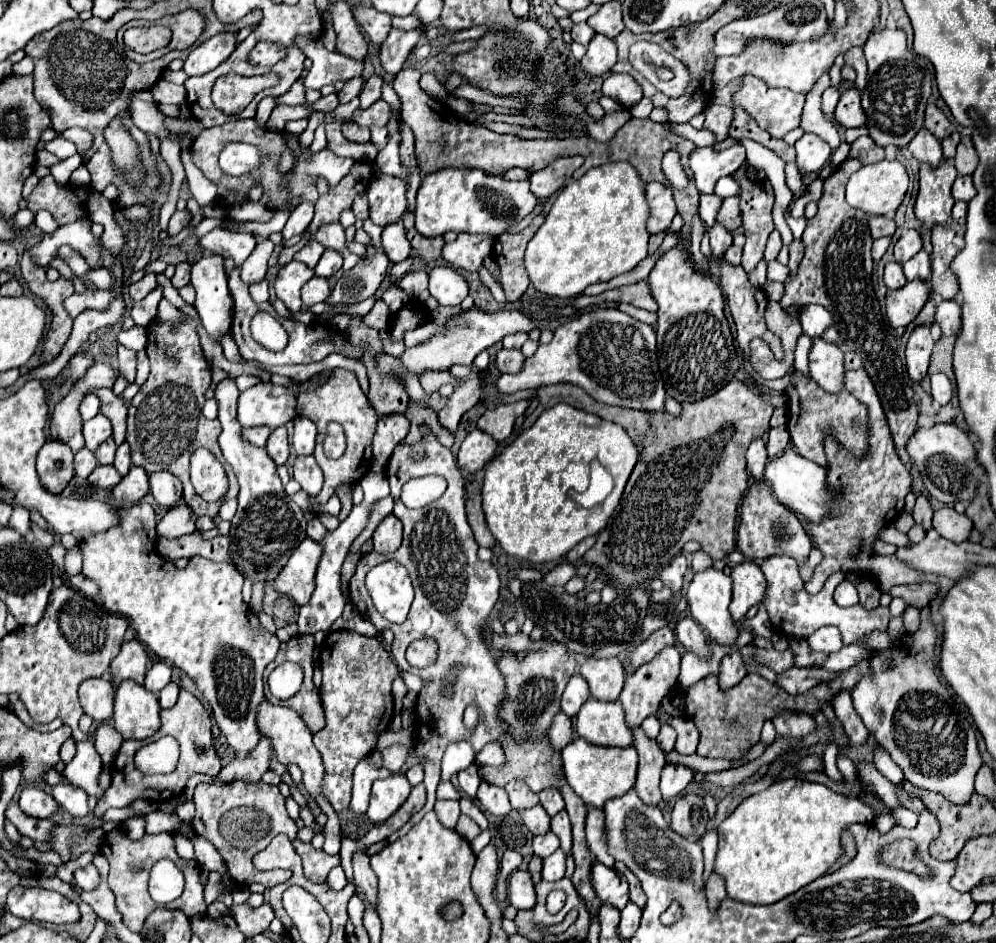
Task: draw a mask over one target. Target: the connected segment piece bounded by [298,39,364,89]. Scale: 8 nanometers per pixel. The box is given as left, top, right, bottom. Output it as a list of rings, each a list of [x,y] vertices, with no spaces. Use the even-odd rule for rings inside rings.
[[[298,41],[304,49],[306,57],[312,59],[310,81],[306,81],[306,89],[322,89],[324,85],[334,85],[336,81],[348,81],[354,75],[362,75],[362,61],[354,61],[340,53],[328,51],[322,41]]]

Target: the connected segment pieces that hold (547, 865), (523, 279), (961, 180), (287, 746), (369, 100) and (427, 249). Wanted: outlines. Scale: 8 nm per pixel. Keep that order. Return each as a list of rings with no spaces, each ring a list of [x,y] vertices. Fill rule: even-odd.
[[[562,849],[552,853],[550,857],[544,859],[544,869],[542,869],[542,879],[544,881],[560,881],[566,871],[566,855]]]
[[[538,213],[530,221],[530,225],[524,231],[520,231],[518,235],[496,237],[494,261],[500,267],[500,287],[504,289],[508,303],[518,301],[530,285],[522,259],[524,259],[526,245],[532,239],[532,233],[536,233],[542,223],[544,223],[544,213]]]
[[[966,175],[966,177],[956,177],[954,185],[952,185],[952,195],[956,201],[970,201],[974,195],[976,195],[976,189],[972,185],[972,177]]]
[[[262,701],[260,703],[260,709],[256,711],[256,725],[258,725],[258,731],[270,739],[272,743],[272,749],[274,749],[274,755],[276,759],[282,763],[282,765],[290,765],[290,763],[296,763],[300,769],[302,769],[302,775],[304,775],[304,787],[306,791],[310,793],[310,797],[316,797],[320,795],[320,785],[322,785],[322,777],[324,777],[324,767],[322,767],[322,759],[320,759],[320,753],[318,749],[314,747],[312,743],[312,731],[304,725],[302,717],[290,709],[290,707],[284,707],[284,705],[270,705],[268,701]]]
[[[372,75],[366,81],[366,89],[360,93],[360,109],[368,109],[374,101],[380,99],[382,85],[384,85],[384,79],[380,75]]]
[[[406,213],[404,215],[404,227],[406,227],[406,239],[410,241],[412,249],[426,261],[436,261],[440,259],[440,251],[442,251],[442,237],[434,237],[434,239],[428,239],[428,237],[422,237],[416,229],[414,229],[414,215],[412,213]]]

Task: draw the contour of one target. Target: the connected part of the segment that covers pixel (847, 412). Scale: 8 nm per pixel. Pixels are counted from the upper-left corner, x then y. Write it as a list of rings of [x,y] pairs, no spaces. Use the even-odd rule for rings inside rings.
[[[752,371],[754,379],[762,385],[762,387],[772,387],[780,393],[786,393],[788,397],[788,407],[790,407],[790,437],[792,437],[792,445],[794,449],[826,467],[826,453],[824,453],[824,437],[826,435],[832,435],[836,437],[836,441],[842,441],[840,445],[844,445],[844,449],[852,451],[854,457],[864,457],[864,453],[868,451],[868,407],[864,403],[860,403],[856,397],[852,397],[852,393],[848,393],[846,389],[842,389],[840,393],[826,393],[824,389],[820,389],[820,385],[816,385],[814,381],[810,379],[804,379],[800,377],[796,371],[792,371],[788,377],[782,377],[782,379],[776,379],[776,381],[766,381],[766,379],[760,379],[754,371]]]

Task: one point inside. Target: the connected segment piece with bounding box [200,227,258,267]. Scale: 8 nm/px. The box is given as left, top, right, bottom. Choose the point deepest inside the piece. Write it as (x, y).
(238, 246)

